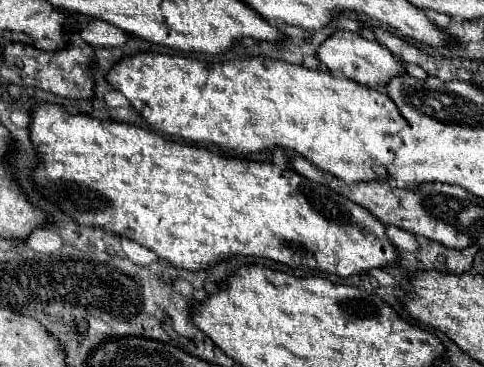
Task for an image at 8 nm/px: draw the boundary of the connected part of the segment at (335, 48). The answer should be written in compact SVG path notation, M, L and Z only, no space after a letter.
M337 30L331 40L325 40L319 50L319 60L333 72L333 74L341 74L349 80L355 80L359 84L365 86L385 86L389 84L391 78L405 74L405 66L403 62L393 56L385 46L381 46L379 42L371 42L365 40L363 36L355 34L355 32L347 32L347 30Z

